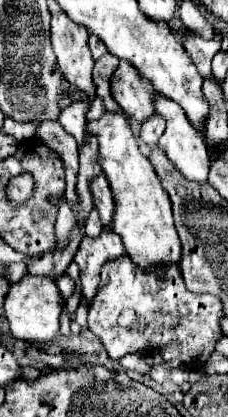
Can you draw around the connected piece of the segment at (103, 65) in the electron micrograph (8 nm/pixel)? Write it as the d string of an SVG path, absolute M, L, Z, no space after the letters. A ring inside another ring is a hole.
M107 52L107 54L103 54L103 56L95 62L95 68L93 68L93 82L95 82L95 86L97 86L97 96L103 98L105 108L107 108L109 112L115 112L115 110L121 112L119 104L115 104L115 100L113 100L113 96L111 96L111 90L109 90L109 80L111 80L111 74L113 74L113 70L117 68L117 64L119 64L117 56L111 56L111 54Z

